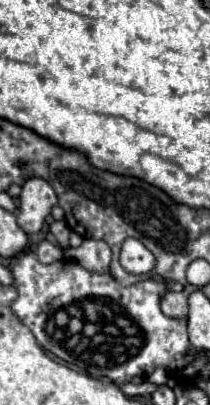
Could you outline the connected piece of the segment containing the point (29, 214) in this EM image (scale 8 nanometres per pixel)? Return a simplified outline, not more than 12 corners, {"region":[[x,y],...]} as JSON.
{"region":[[48,181],[22,185],[18,225],[38,233],[58,197]]}

